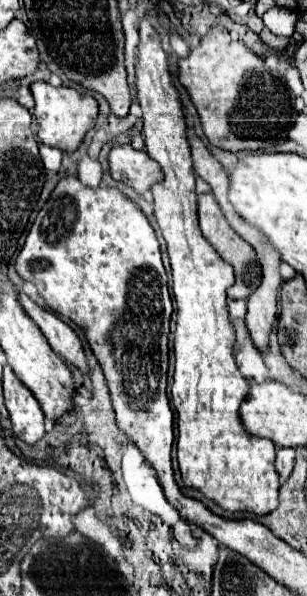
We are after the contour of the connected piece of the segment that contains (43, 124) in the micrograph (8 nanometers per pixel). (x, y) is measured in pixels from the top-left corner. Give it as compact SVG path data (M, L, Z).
M37 81L31 85L31 93L35 97L35 119L39 123L39 143L57 147L65 153L73 153L83 143L83 137L89 129L95 127L97 121L97 101L91 95L83 95L71 87L53 87L49 83Z

